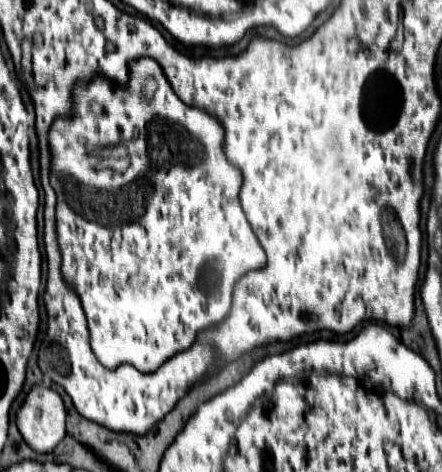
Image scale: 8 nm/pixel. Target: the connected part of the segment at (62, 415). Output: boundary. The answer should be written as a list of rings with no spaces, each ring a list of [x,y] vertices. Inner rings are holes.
[[[32,386],[16,412],[16,426],[34,452],[52,452],[66,436],[66,410],[60,394],[50,386]]]

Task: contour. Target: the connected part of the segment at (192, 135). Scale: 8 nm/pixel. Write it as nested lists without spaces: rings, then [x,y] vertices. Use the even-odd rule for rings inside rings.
[[[140,58],[128,64],[128,82],[122,88],[120,84],[108,80],[106,76],[94,76],[86,84],[74,84],[72,96],[72,112],[70,116],[58,116],[48,132],[48,146],[50,146],[50,184],[56,192],[56,234],[58,246],[62,254],[62,278],[80,298],[82,310],[88,320],[90,332],[90,346],[96,354],[98,362],[108,370],[114,370],[122,364],[130,364],[140,372],[154,372],[164,360],[172,358],[176,352],[188,350],[198,332],[204,332],[212,326],[218,326],[232,308],[232,290],[234,284],[250,270],[264,268],[266,254],[256,240],[246,214],[240,206],[240,186],[242,186],[242,172],[234,166],[224,154],[224,128],[216,116],[206,110],[186,106],[172,90],[170,82],[166,80],[162,68],[152,58]],[[146,78],[154,78],[158,82],[156,96],[152,102],[144,102],[140,96],[142,84]]]

